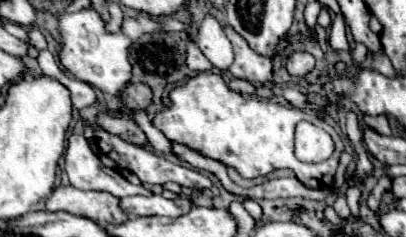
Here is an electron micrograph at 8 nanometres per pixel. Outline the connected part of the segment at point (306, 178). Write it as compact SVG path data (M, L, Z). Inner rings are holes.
M198 72L182 86L176 86L168 94L168 98L170 108L156 114L156 118L152 120L152 124L158 126L158 130L162 130L168 140L184 144L200 152L202 156L236 168L242 178L258 178L278 168L290 168L296 178L308 188L332 186L338 158L344 146L336 130L324 120L320 120L314 111L298 109L289 104L283 106L274 99L264 99L257 95L236 94L228 88L220 74L212 72ZM300 120L310 120L334 138L336 150L330 160L318 164L304 164L294 156L294 128Z

